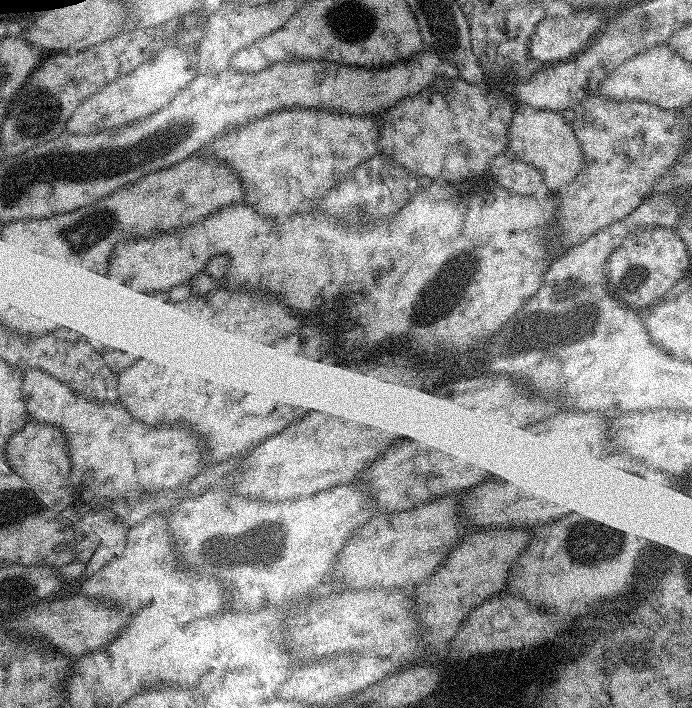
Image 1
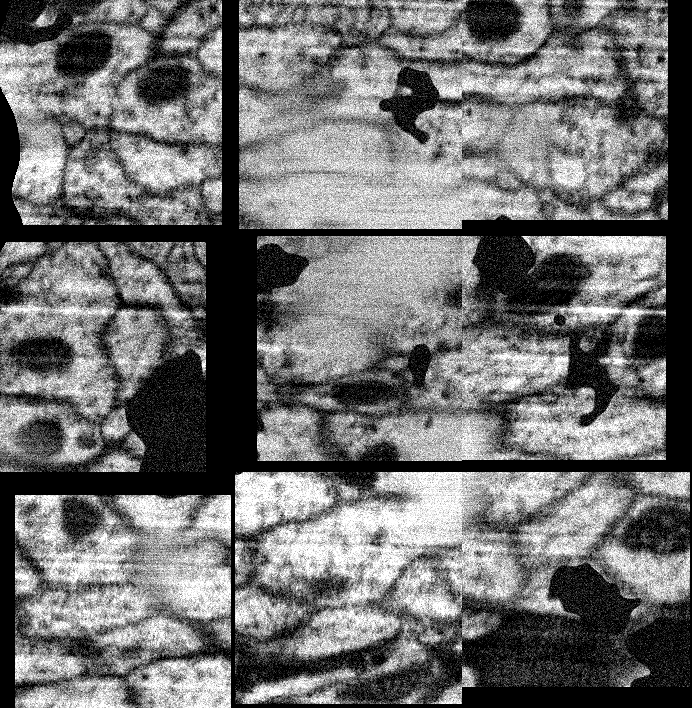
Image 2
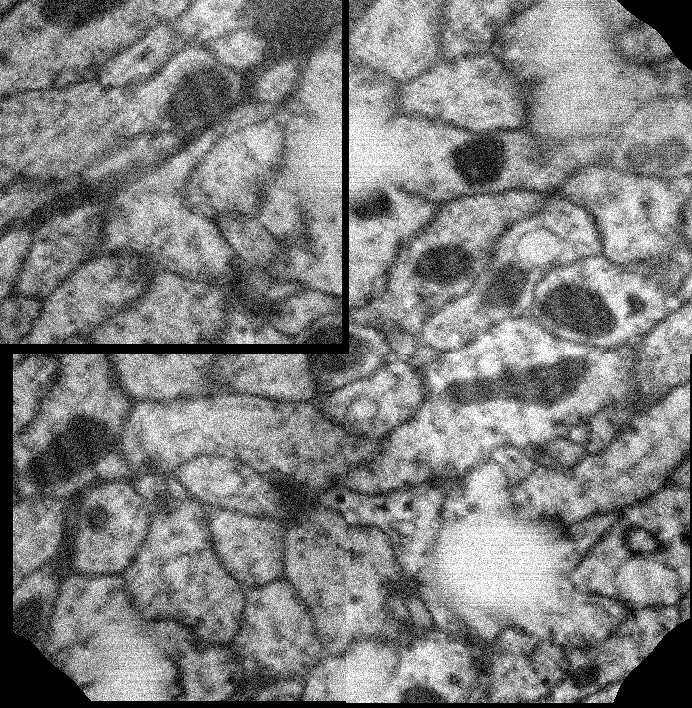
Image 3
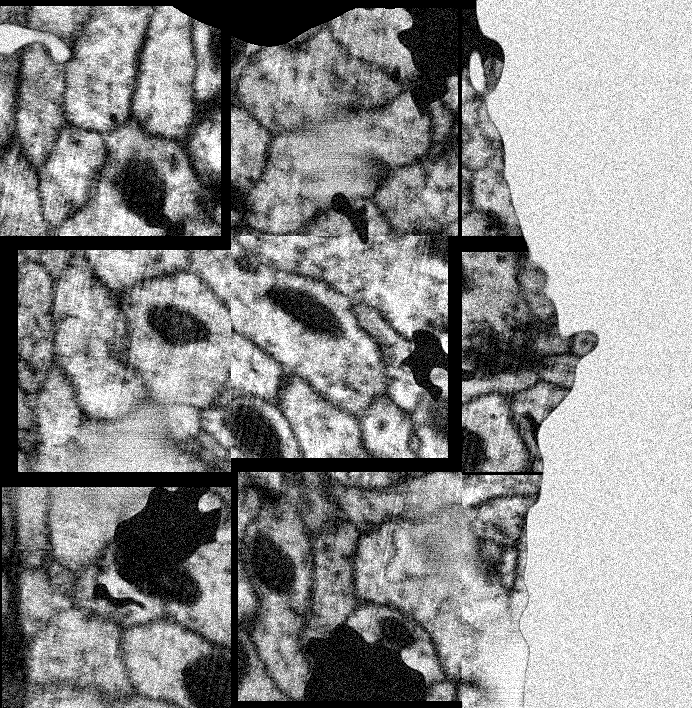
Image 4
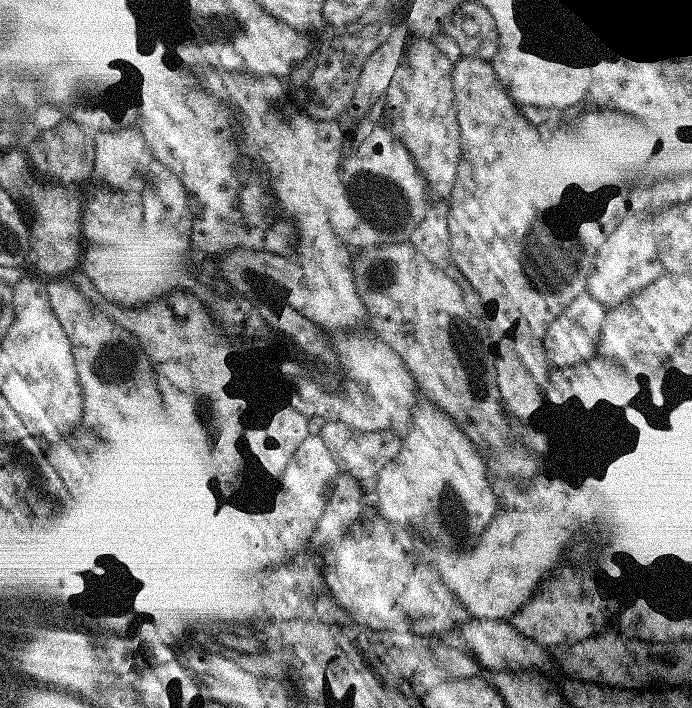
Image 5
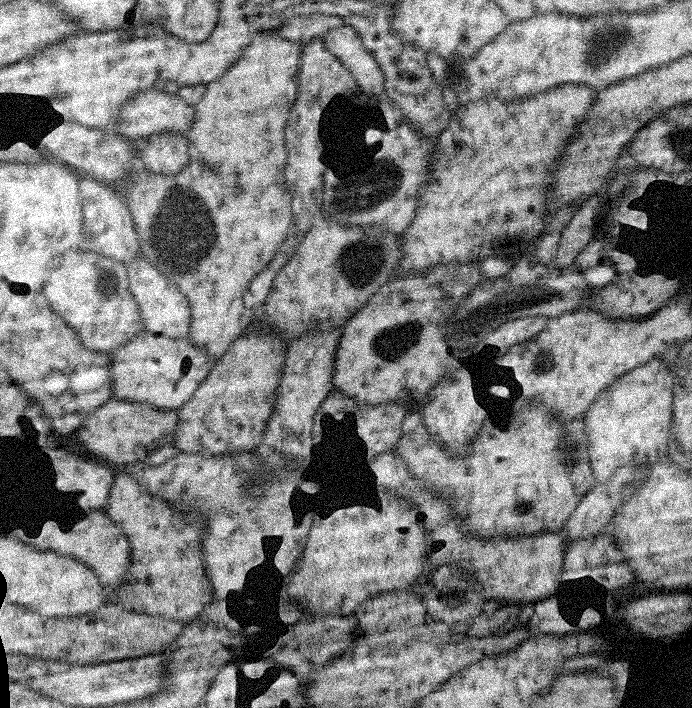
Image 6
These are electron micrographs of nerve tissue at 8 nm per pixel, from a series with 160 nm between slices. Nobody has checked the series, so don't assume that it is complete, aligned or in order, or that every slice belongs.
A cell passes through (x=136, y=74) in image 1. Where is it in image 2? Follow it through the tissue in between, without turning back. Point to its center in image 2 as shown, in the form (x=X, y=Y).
(x=279, y=58)

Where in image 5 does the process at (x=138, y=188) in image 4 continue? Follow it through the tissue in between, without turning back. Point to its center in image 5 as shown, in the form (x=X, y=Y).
(x=534, y=521)

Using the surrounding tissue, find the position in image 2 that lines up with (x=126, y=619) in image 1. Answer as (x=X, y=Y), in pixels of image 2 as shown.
(x=173, y=504)

